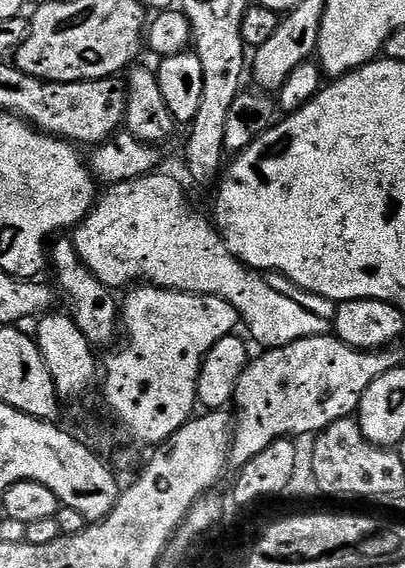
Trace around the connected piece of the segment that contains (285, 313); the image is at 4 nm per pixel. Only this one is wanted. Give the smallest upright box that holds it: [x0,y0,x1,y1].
[72,171,338,349]

